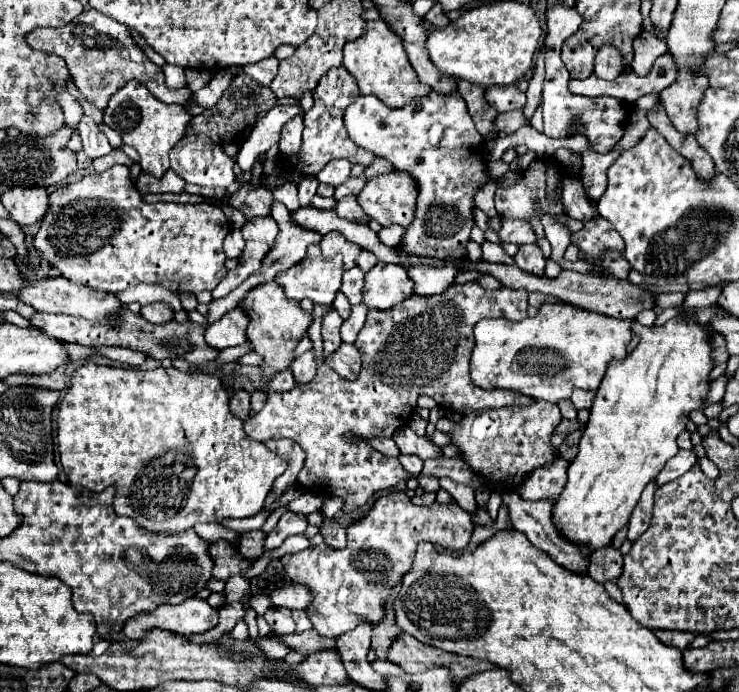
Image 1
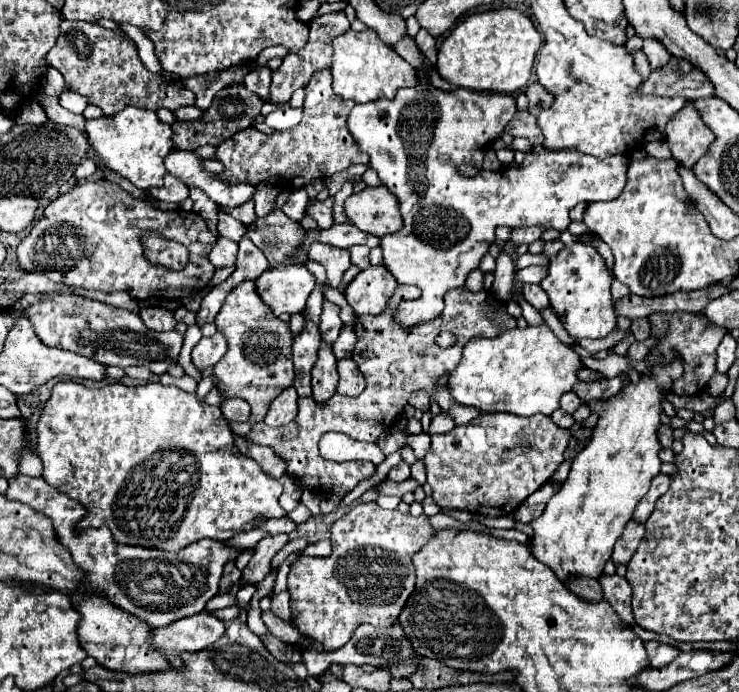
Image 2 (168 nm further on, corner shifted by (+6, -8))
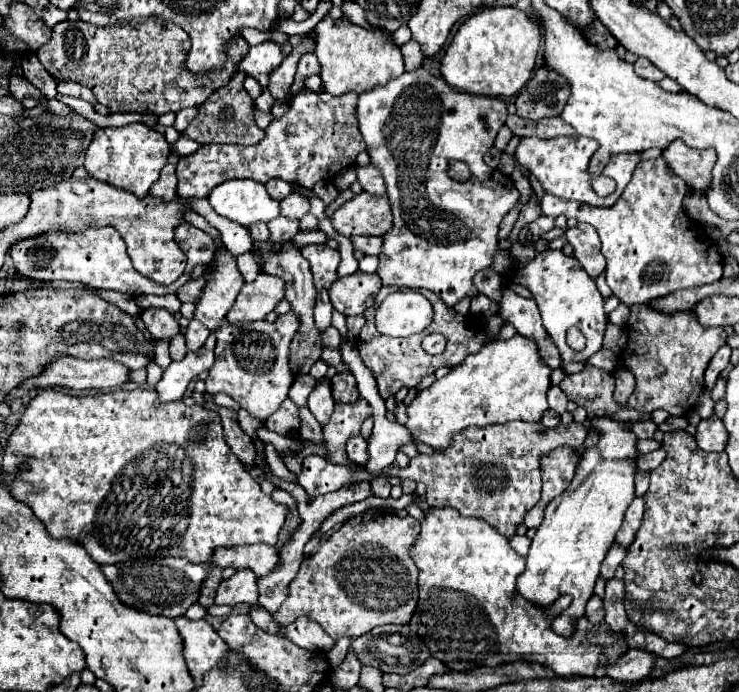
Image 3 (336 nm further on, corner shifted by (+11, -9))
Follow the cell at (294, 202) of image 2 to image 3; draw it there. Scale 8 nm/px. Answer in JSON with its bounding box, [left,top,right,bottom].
[209,180,279,226]

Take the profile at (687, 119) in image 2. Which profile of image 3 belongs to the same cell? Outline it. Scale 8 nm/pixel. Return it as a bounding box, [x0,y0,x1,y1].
[663,142,715,192]

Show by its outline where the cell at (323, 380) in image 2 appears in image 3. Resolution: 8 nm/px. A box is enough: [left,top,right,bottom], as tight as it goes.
[309,380,333,426]

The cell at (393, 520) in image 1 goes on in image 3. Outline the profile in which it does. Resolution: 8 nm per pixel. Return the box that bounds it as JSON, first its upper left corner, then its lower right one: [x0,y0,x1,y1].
[271,510,419,640]

